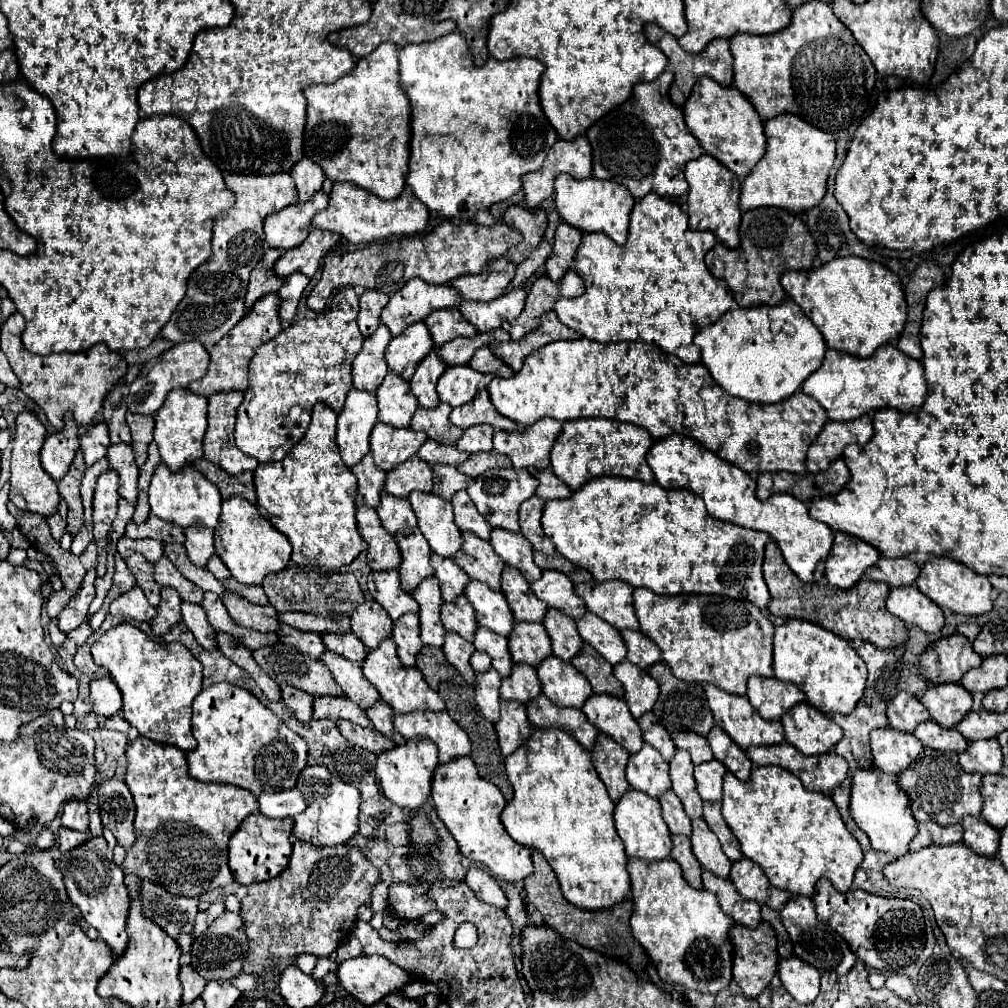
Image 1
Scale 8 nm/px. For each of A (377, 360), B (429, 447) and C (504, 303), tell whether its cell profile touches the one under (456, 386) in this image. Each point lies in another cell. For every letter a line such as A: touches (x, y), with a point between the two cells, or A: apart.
A: apart
B: apart
C: apart

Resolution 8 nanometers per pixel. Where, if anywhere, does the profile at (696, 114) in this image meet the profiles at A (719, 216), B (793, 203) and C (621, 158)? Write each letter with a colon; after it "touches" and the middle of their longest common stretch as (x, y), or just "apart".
A: touches (723, 164)
B: touches (765, 150)
C: touches (691, 131)

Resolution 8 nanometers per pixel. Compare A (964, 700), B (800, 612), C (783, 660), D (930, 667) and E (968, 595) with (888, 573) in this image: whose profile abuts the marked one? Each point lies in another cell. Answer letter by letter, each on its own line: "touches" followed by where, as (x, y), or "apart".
A: apart
B: touches (877, 581)
C: apart
D: apart
E: touches (919, 574)

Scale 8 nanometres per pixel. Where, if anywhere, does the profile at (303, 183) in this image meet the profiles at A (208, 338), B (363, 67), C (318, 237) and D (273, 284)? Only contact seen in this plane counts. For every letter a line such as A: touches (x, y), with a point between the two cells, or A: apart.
A: touches (294, 185)
B: touches (317, 164)
C: apart
D: apart

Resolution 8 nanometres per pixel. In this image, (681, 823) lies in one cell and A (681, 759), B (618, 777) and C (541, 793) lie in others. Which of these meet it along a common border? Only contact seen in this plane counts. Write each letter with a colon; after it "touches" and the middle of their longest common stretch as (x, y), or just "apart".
A: touches (681, 803)
B: apart
C: apart

